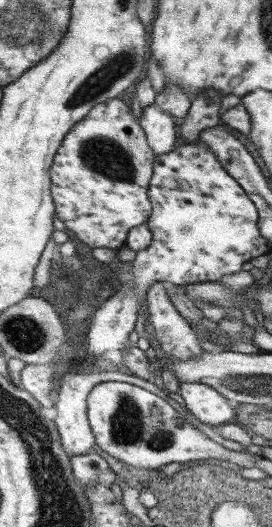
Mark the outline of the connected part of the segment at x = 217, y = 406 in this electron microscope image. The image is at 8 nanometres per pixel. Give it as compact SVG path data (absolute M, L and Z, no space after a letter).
M181 383L179 394L186 407L202 423L210 426L227 424L235 415L229 399L219 391L203 383Z

